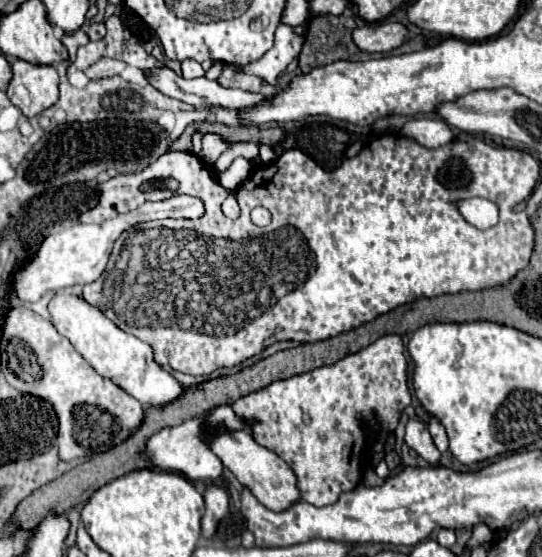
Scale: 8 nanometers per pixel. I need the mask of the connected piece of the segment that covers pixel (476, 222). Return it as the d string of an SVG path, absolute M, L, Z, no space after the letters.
M480 197L464 199L458 201L458 209L464 215L464 219L478 229L488 229L498 223L498 207L492 201Z

